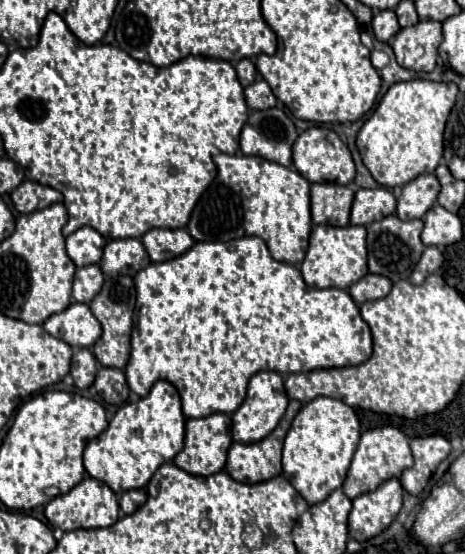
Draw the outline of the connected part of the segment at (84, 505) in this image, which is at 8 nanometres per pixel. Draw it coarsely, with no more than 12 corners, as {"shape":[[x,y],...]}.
{"shape":[[92,477],[46,505],[62,531],[118,521],[114,491]]}

